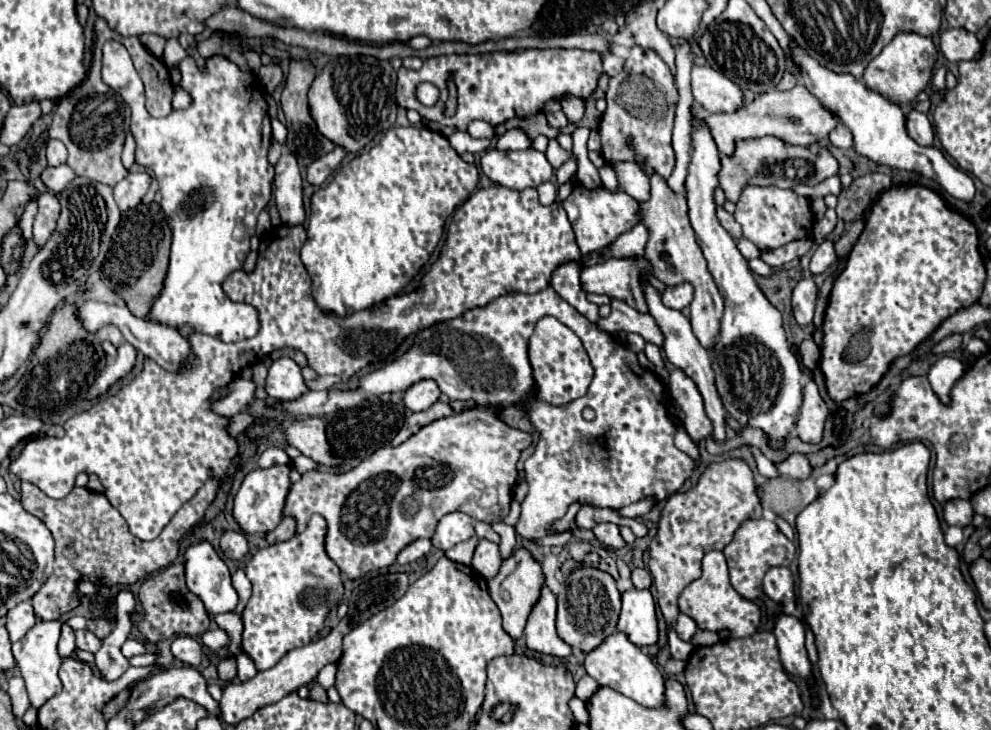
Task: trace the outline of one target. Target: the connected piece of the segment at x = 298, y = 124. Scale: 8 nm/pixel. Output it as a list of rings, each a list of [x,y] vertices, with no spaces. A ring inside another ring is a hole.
[[[292,61],[284,91],[282,91],[282,99],[280,99],[284,117],[286,117],[286,129],[288,129],[286,147],[296,157],[300,167],[308,167],[312,161],[316,161],[318,157],[322,157],[334,149],[334,143],[316,131],[316,125],[314,125],[312,117],[308,115],[308,89],[310,89],[312,81],[314,81],[314,65],[310,61]]]

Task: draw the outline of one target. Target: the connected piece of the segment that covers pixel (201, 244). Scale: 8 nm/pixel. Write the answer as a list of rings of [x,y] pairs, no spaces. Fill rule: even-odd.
[[[108,41],[104,45],[102,79],[122,95],[131,109],[130,131],[136,141],[136,163],[154,171],[162,193],[160,209],[164,211],[164,219],[168,219],[172,231],[168,275],[146,317],[178,331],[188,325],[194,333],[204,333],[218,337],[224,343],[234,343],[254,337],[260,327],[256,309],[246,303],[230,301],[222,291],[222,283],[232,271],[238,271],[244,265],[250,251],[250,239],[256,231],[258,213],[270,201],[274,167],[268,163],[268,147],[272,143],[272,129],[264,101],[264,89],[260,87],[256,75],[240,71],[224,57],[206,59],[206,67],[208,73],[202,73],[192,57],[186,57],[180,63],[182,89],[190,93],[194,103],[184,111],[172,111],[160,119],[147,112],[144,84],[132,65],[126,47],[118,41]]]

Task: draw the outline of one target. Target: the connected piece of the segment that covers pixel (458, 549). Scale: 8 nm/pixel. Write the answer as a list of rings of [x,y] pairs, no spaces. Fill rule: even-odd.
[[[474,535],[472,539],[468,539],[468,541],[464,541],[464,543],[458,543],[456,547],[448,549],[448,551],[446,551],[446,557],[448,557],[448,559],[452,559],[452,561],[456,561],[456,563],[470,565],[472,555],[474,555],[474,549],[476,549],[476,545],[478,545],[478,543],[480,543],[480,537],[478,537],[478,535]]]

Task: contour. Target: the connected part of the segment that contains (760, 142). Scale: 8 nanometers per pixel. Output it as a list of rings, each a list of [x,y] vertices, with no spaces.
[[[762,137],[762,139],[750,139],[750,141],[738,141],[736,143],[734,157],[724,157],[720,161],[720,187],[726,193],[726,199],[736,203],[742,189],[746,185],[778,185],[782,189],[790,189],[792,185],[818,185],[824,179],[838,173],[838,159],[822,147],[820,153],[812,153],[808,147],[788,147],[776,137]]]

